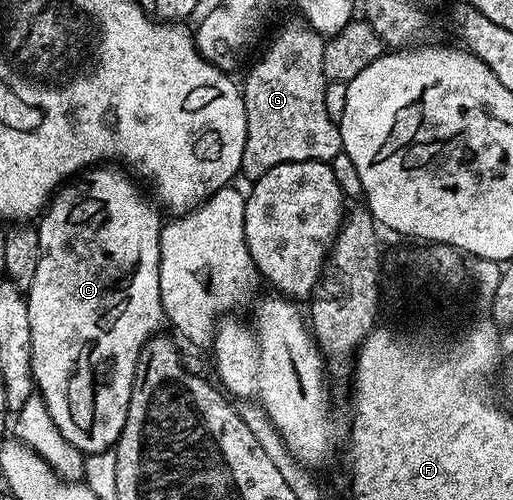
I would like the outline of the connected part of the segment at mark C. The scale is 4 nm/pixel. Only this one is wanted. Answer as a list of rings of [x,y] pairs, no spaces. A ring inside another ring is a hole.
[[[119,166],[88,168],[82,174],[64,183],[63,187],[51,197],[45,211],[37,220],[40,238],[40,261],[37,265],[37,274],[34,275],[32,288],[25,293],[27,305],[29,306],[33,378],[35,379],[38,395],[42,396],[45,406],[49,410],[49,418],[53,418],[53,426],[57,426],[57,430],[61,430],[61,438],[65,438],[65,442],[69,442],[84,454],[114,449],[121,430],[125,426],[125,418],[129,410],[129,398],[131,392],[135,389],[135,372],[140,368],[139,352],[143,348],[143,343],[150,336],[156,335],[162,329],[159,327],[165,324],[161,291],[158,286],[160,209],[150,199],[147,201],[143,197],[142,190],[134,182],[136,183]]]

